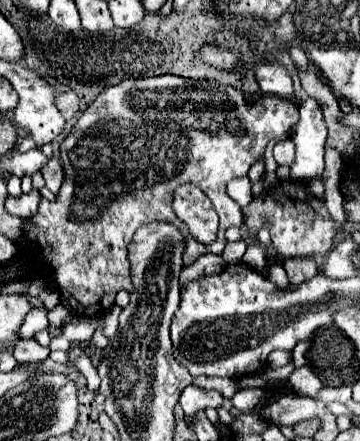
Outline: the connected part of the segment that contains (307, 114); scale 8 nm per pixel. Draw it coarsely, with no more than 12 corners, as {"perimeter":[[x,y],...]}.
{"perimeter":[[309,98],[291,130],[295,160],[290,178],[321,178],[327,130],[319,104]]}

